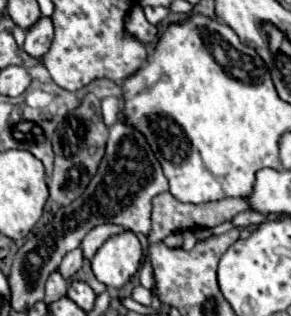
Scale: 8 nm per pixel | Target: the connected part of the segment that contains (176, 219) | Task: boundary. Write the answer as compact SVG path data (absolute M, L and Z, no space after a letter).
M162 192L152 198L152 228L148 234L148 242L162 242L172 232L178 230L194 230L194 228L212 228L222 222L230 222L238 212L248 210L248 204L242 198L222 198L216 202L204 202L204 204L184 204L178 202L170 192Z

